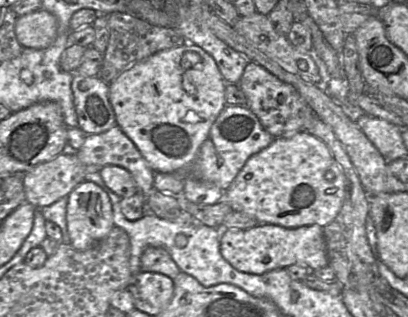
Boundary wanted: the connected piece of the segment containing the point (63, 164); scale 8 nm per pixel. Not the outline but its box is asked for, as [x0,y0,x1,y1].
[23,124,155,209]

